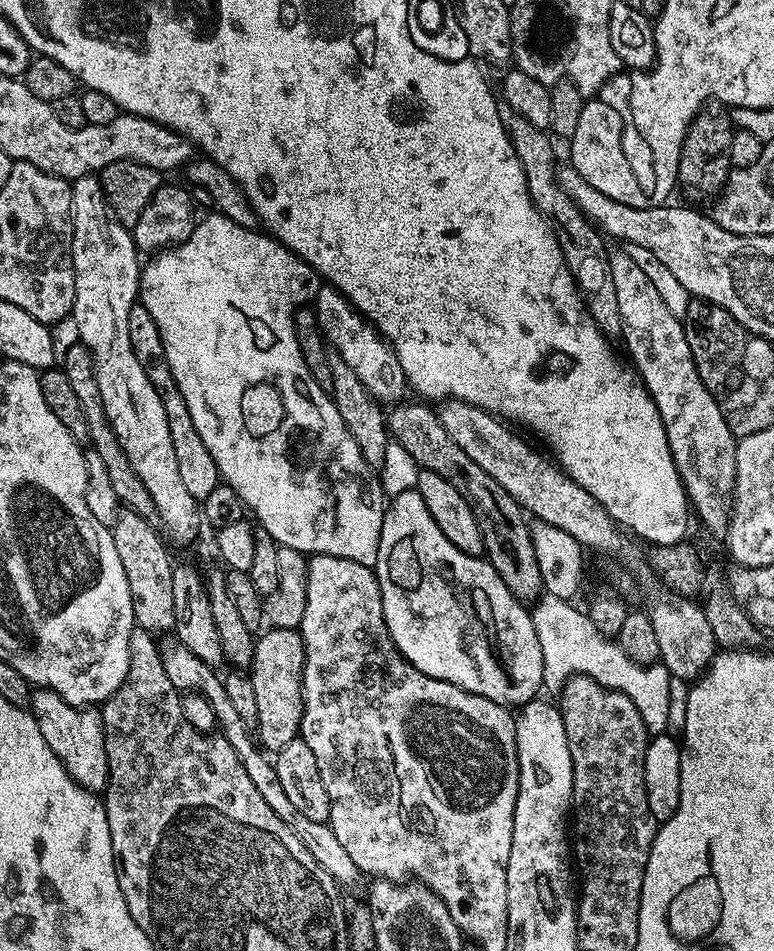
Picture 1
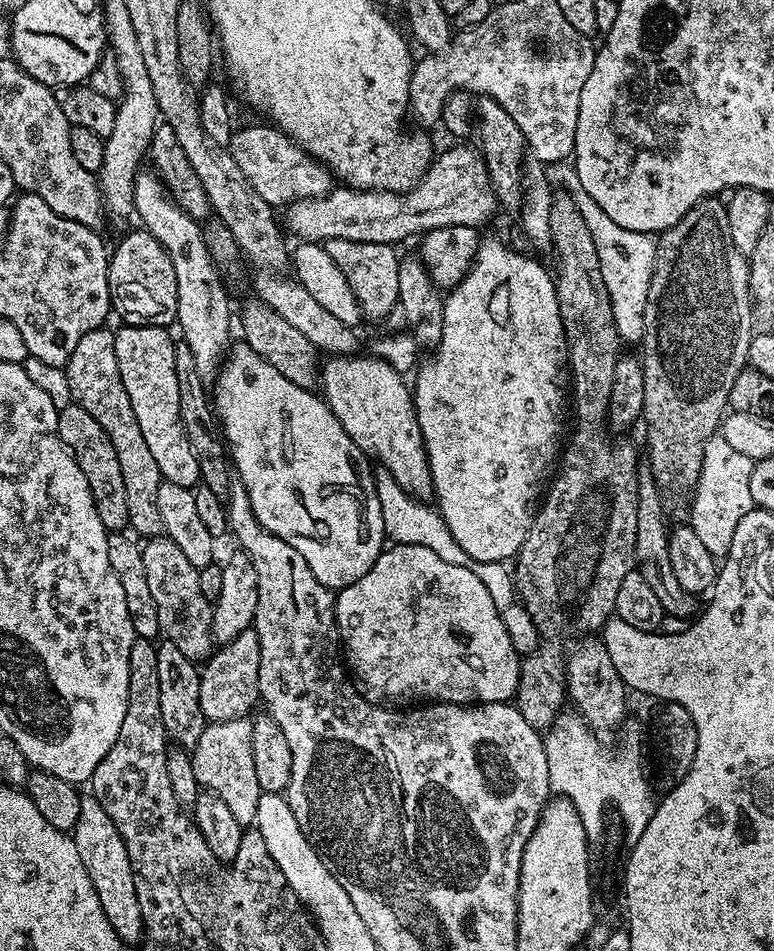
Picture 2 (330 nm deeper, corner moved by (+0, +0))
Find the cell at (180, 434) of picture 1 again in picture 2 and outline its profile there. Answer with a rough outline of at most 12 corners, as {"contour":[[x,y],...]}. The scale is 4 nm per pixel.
{"contour":[[154,323],[115,333],[122,386],[160,475],[195,489],[180,420],[176,340]]}

